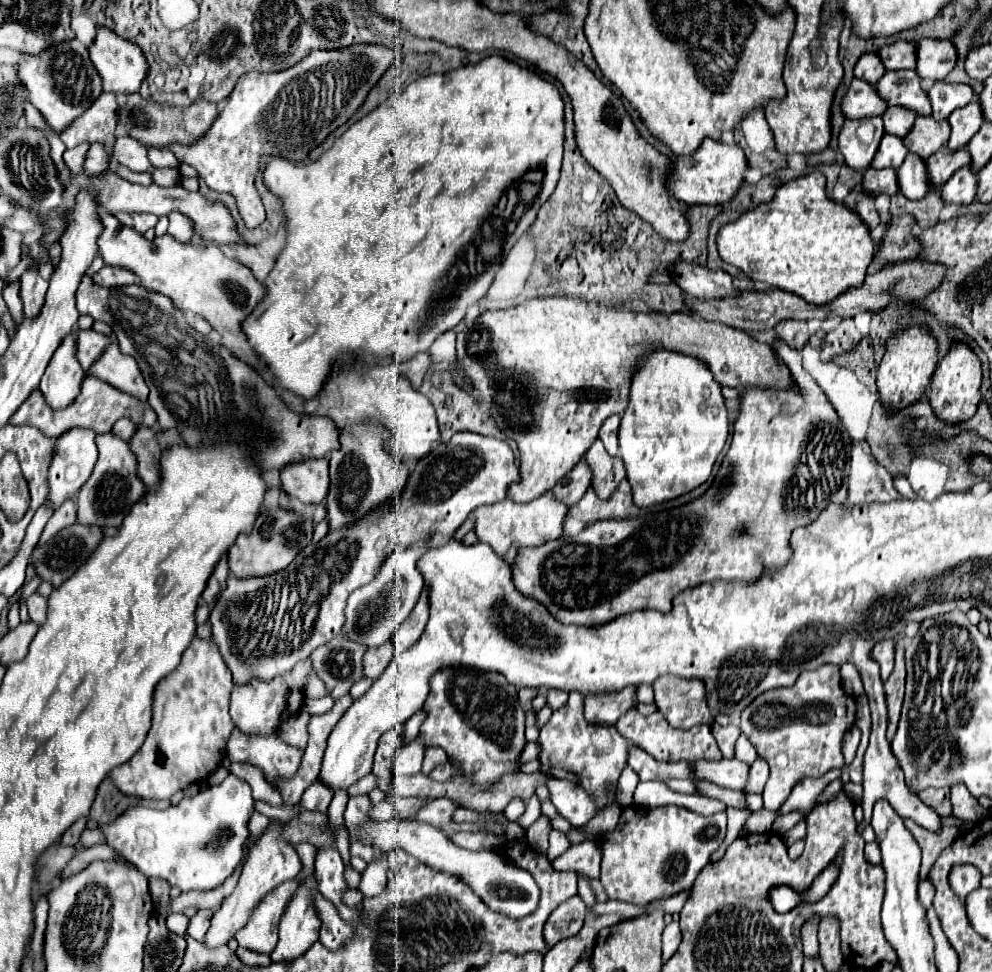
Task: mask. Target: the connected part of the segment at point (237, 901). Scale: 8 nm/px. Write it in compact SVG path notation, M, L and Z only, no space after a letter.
M272 820L272 824L266 828L266 832L250 846L250 854L246 858L246 864L244 864L236 890L228 898L224 898L224 902L212 916L212 926L204 940L208 946L226 944L248 922L252 910L258 906L258 902L268 892L272 892L278 884L296 878L302 872L302 860L298 858L294 846L282 838L282 826L284 826L284 822Z

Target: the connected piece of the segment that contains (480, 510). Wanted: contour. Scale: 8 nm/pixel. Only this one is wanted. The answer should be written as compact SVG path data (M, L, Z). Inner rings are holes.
M542 494L530 504L518 504L512 502L510 498L494 504L494 506L478 506L474 510L474 534L478 536L480 542L486 540L496 554L506 558L510 564L516 560L518 550L526 546L542 546L542 542L554 540L562 536L562 522L566 516L568 508L560 506L558 500L554 500L550 494ZM486 528L486 530L484 530Z

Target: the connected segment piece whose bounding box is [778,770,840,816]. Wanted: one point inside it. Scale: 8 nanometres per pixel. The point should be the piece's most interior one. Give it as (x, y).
(803, 797)

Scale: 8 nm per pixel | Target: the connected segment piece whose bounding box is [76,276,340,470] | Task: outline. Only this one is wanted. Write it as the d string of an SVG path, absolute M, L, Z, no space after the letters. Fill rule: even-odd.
M84 276L76 292L76 308L80 314L104 318L112 326L120 350L134 356L144 374L150 388L148 404L154 408L160 428L176 428L188 446L238 444L252 452L260 470L280 470L290 462L324 458L340 446L336 424L330 418L292 412L252 366L240 362L224 346L214 350L210 338L194 330L170 298L140 284L108 288ZM246 388L254 398L246 394ZM276 400L282 405L278 416L270 414Z

